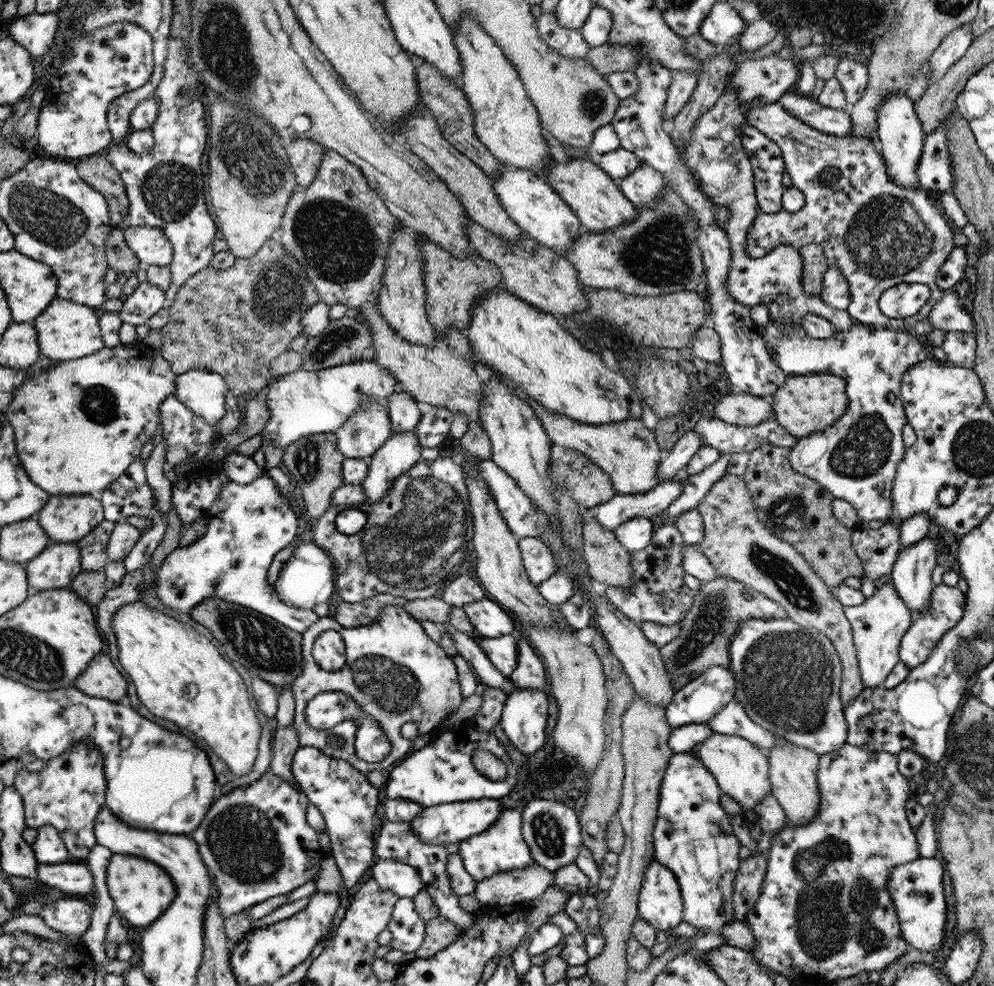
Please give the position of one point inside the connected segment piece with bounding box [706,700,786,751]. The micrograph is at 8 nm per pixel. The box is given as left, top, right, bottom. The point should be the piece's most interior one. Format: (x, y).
(732, 719)

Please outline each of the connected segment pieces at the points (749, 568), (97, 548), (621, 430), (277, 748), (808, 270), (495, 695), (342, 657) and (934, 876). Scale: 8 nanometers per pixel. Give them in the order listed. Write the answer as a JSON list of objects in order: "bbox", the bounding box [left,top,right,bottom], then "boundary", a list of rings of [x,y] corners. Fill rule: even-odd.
[{"bbox":[696,473,865,707],"boundary":[[[726,473],[700,500],[696,510],[702,515],[704,538],[697,545],[720,577],[744,583],[749,589],[762,593],[782,605],[788,618],[805,627],[817,629],[830,638],[842,662],[840,703],[848,707],[865,688],[860,678],[860,666],[853,642],[853,632],[843,604],[836,599],[827,584],[808,562],[793,548],[772,534],[756,516],[750,494],[741,477]]]},{"bbox":[74,519,115,573],"boundary":[[[104,519],[96,526],[94,532],[88,533],[83,540],[74,542],[78,546],[78,552],[80,552],[80,566],[83,566],[80,573],[85,570],[105,570],[105,565],[108,563],[106,550],[115,523],[115,521]]]},{"bbox":[490,372,664,495],"boundary":[[[492,372],[490,379],[498,379],[504,383],[516,397],[524,399],[541,420],[541,424],[553,446],[561,446],[584,454],[593,464],[604,470],[610,478],[613,490],[619,495],[645,494],[659,485],[658,468],[664,461],[663,452],[654,440],[654,432],[648,430],[641,420],[628,419],[620,423],[591,426],[578,423],[566,416],[550,413],[536,400],[532,400],[520,386],[512,386],[512,382],[500,374]]]},{"bbox":[270,726,300,786],"boundary":[[[294,726],[288,728],[277,728],[272,738],[271,747],[273,757],[271,760],[270,771],[274,771],[280,778],[287,779],[292,786],[298,786],[296,777],[292,775],[293,756],[298,750],[300,742],[298,742],[298,734],[294,730]]]},{"bbox":[800,245,829,295],"boundary":[[[802,245],[800,248],[804,269],[802,269],[802,290],[806,294],[817,295],[822,291],[822,279],[829,268],[821,245]]]},{"bbox":[472,686,507,731],"boundary":[[[481,686],[479,694],[482,698],[481,709],[472,720],[480,731],[494,731],[496,724],[501,721],[501,714],[507,700],[506,694],[498,688],[488,686]]]},{"bbox":[315,630,346,671],"boundary":[[[327,630],[315,641],[315,661],[327,671],[336,671],[346,664],[346,640],[335,630]]]},{"bbox":[888,858,948,952],"boundary":[[[916,858],[912,862],[904,862],[896,866],[888,878],[890,891],[896,913],[900,922],[900,931],[904,941],[910,947],[922,952],[940,950],[946,942],[946,922],[948,922],[948,904],[942,887],[942,862],[932,858]]]}]

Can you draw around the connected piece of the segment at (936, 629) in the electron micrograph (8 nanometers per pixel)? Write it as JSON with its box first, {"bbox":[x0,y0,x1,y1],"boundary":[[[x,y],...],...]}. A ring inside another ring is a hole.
{"bbox":[899,584,965,668],"boundary":[[[942,584],[932,590],[932,600],[928,610],[922,610],[917,616],[906,634],[900,641],[899,660],[906,666],[914,668],[926,661],[932,655],[932,649],[950,629],[954,628],[964,616],[965,594],[958,588],[951,588]]]}

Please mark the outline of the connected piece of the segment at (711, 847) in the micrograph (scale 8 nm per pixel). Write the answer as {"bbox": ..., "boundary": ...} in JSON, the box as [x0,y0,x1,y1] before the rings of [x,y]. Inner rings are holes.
{"bbox":[652,752,740,935],"boundary":[[[693,752],[686,753],[673,753],[670,762],[668,762],[668,766],[664,772],[664,778],[662,779],[660,790],[659,790],[659,801],[658,801],[658,810],[656,817],[656,824],[654,825],[654,830],[652,833],[652,842],[654,849],[655,859],[662,865],[667,866],[668,869],[672,870],[674,875],[676,875],[676,880],[678,880],[678,884],[680,885],[681,896],[683,900],[683,914],[682,921],[686,922],[690,926],[694,928],[698,928],[702,935],[708,934],[716,934],[719,935],[722,933],[722,930],[737,922],[733,917],[733,907],[732,907],[732,898],[733,898],[733,884],[735,883],[735,876],[737,874],[737,870],[739,869],[740,857],[739,857],[739,849],[740,842],[738,838],[736,838],[736,834],[734,834],[733,826],[732,826],[732,818],[729,814],[724,812],[723,806],[720,806],[720,796],[721,790],[718,786],[714,775],[708,770],[704,763],[695,755]]]}

